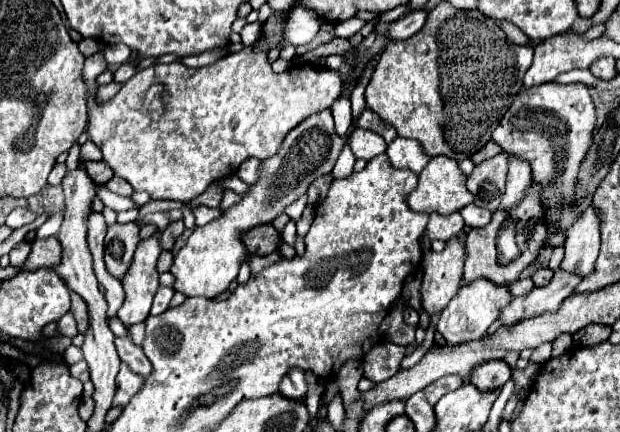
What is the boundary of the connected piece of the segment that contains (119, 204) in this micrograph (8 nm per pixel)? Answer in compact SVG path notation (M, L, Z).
M100 188L96 196L100 196L100 200L104 202L104 206L112 208L114 212L128 210L128 208L134 208L134 206L136 206L130 198L122 198L122 196L118 196L118 194L114 194L114 192L110 192L110 190L106 190L106 188Z

